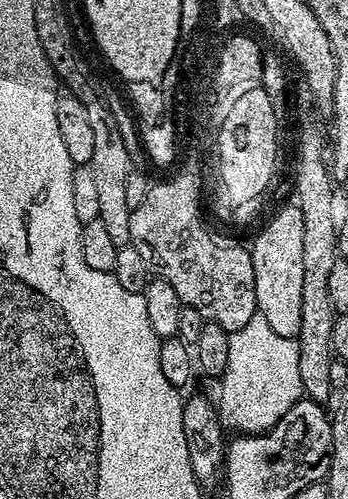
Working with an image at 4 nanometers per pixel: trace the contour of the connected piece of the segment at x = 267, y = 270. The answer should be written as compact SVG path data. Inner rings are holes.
M297 204L282 206L266 222L266 227L259 232L252 242L256 246L253 251L252 272L256 276L256 304L258 314L268 325L280 336L297 339L300 332L301 305L303 303L303 237L304 237L304 216Z

